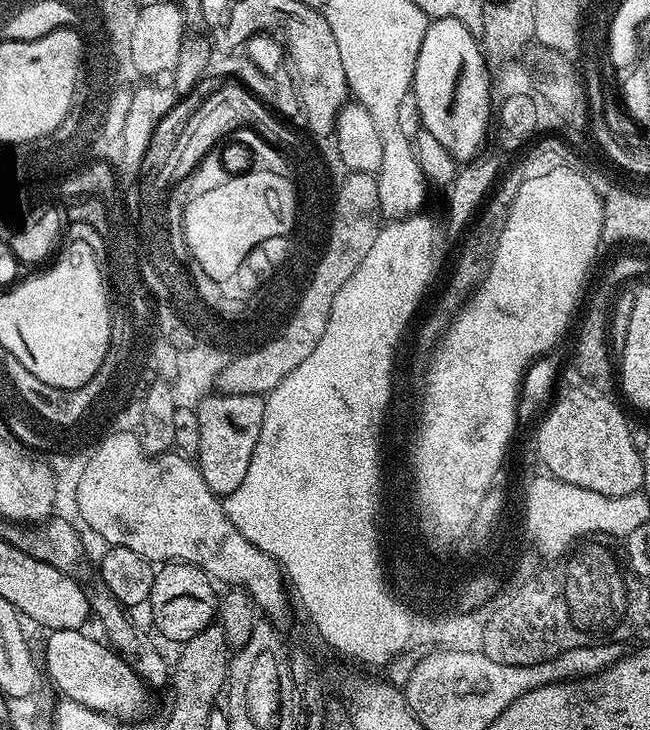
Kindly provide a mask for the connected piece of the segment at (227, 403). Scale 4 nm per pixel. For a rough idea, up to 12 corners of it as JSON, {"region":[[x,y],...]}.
{"region":[[265,397],[195,405],[198,467],[214,495],[242,486]]}

